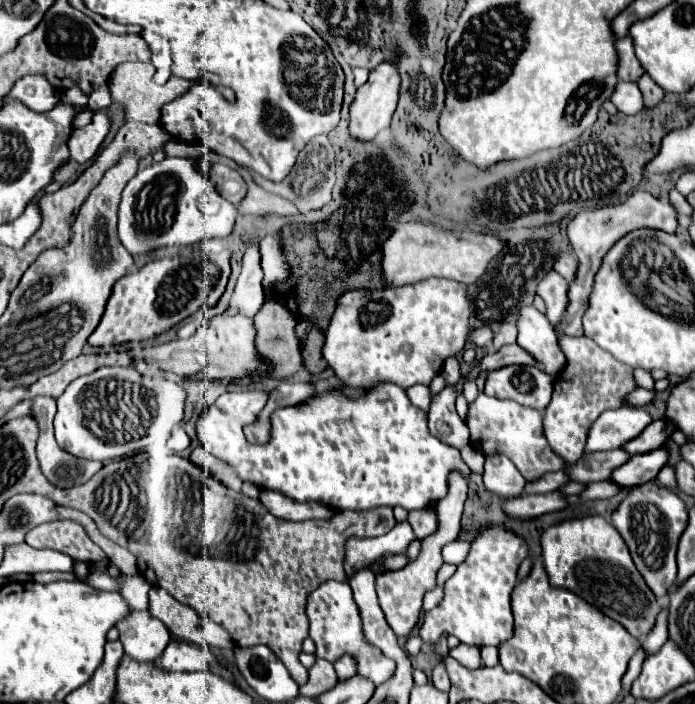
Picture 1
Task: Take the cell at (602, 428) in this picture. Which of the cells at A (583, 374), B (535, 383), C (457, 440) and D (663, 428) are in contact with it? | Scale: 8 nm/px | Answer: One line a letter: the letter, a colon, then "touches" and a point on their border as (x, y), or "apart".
A: touches (595, 421)
B: apart
C: apart
D: touches (636, 435)

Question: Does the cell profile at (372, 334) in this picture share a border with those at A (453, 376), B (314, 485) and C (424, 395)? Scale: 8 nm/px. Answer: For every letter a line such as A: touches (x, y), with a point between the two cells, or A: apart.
A: touches (444, 361)
B: touches (386, 382)
C: touches (417, 384)

